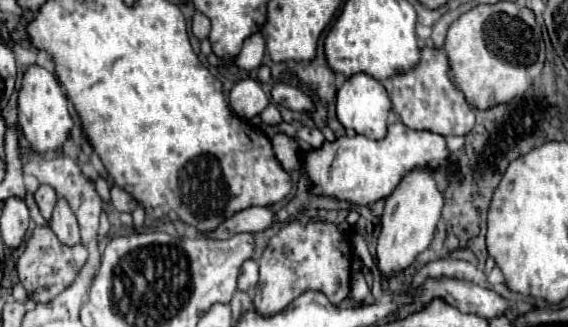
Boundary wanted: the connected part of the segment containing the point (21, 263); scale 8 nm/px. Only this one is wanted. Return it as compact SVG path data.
M37 225L33 229L31 239L25 245L23 255L17 259L17 273L19 273L19 281L25 287L27 295L35 303L47 303L71 285L71 281L77 277L79 269L85 265L85 261L87 261L85 245L81 245L81 243L73 245L73 247L63 245L49 225Z

